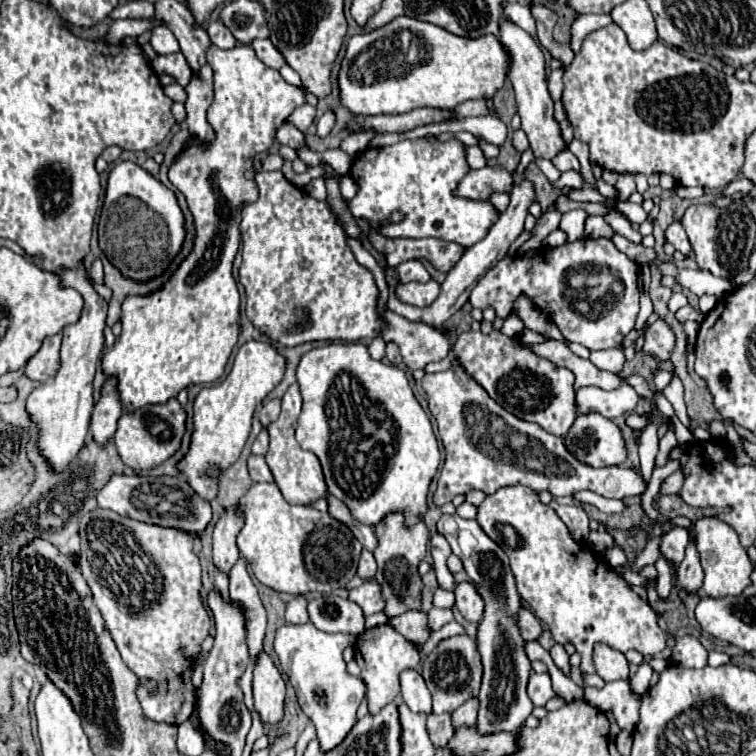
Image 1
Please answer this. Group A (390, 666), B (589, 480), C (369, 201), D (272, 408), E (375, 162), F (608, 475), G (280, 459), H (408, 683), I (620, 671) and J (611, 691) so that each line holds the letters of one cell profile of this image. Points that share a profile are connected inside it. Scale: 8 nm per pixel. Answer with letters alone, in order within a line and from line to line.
A
B F
C E
D
G
H
I
J

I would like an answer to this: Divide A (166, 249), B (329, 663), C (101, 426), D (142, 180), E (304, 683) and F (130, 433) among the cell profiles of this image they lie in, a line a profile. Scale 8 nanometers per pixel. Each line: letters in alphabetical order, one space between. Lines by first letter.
A D
B E
C
F

